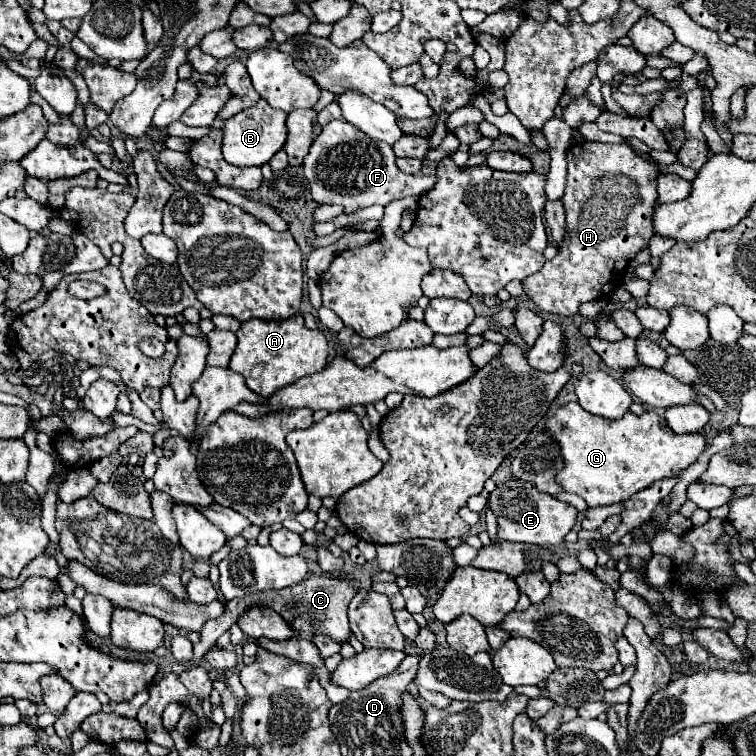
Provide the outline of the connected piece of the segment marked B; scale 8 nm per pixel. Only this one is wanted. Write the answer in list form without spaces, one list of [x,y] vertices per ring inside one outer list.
[[[259,101],[255,107],[249,107],[237,115],[233,115],[231,119],[227,119],[225,123],[225,135],[223,135],[223,157],[231,163],[231,165],[239,165],[239,167],[249,167],[249,165],[257,165],[261,167],[263,163],[267,163],[279,149],[283,149],[285,141],[287,141],[287,113],[283,113],[281,109],[273,109],[271,105],[267,105],[267,101]]]

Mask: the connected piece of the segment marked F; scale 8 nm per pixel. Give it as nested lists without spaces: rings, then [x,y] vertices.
[[[335,119],[321,129],[303,161],[303,169],[309,181],[311,197],[319,205],[343,205],[345,213],[353,213],[375,203],[387,205],[393,199],[409,195],[423,195],[435,185],[435,175],[425,177],[403,173],[395,165],[395,153],[389,143],[367,137],[359,127],[345,119]]]

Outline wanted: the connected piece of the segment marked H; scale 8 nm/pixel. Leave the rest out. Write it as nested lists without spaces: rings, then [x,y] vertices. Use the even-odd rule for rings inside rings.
[[[581,141],[567,151],[567,187],[563,193],[563,205],[567,215],[567,227],[563,243],[559,245],[557,255],[543,265],[543,269],[527,279],[523,279],[523,291],[533,299],[537,307],[547,313],[557,315],[575,315],[577,307],[585,301],[595,301],[607,297],[621,283],[627,263],[643,251],[653,237],[651,229],[651,209],[655,207],[655,177],[659,175],[657,167],[639,157],[625,143],[595,143]]]

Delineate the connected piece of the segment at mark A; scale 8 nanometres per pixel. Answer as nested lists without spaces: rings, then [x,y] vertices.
[[[293,315],[285,321],[251,319],[241,323],[237,331],[237,347],[229,367],[245,377],[247,387],[263,399],[269,399],[279,389],[295,383],[299,377],[321,371],[327,365],[327,339],[315,329],[307,329],[303,315]]]

